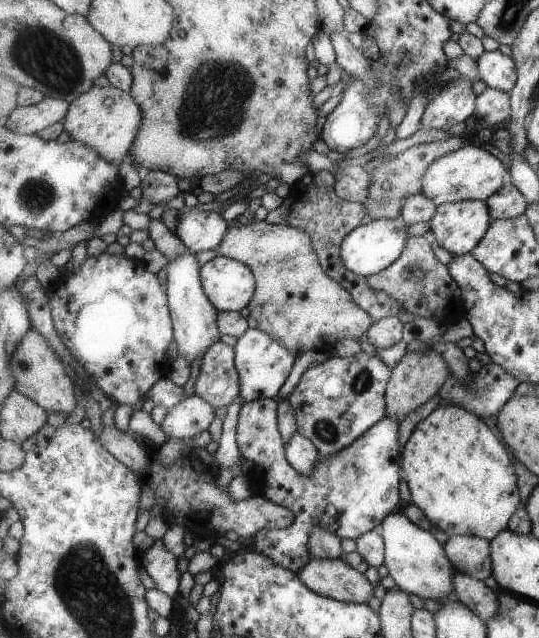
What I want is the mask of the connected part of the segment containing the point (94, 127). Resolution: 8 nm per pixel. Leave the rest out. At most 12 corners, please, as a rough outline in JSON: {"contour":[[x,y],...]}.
{"contour":[[94,85],[70,103],[71,139],[113,167],[129,160],[143,110]]}

